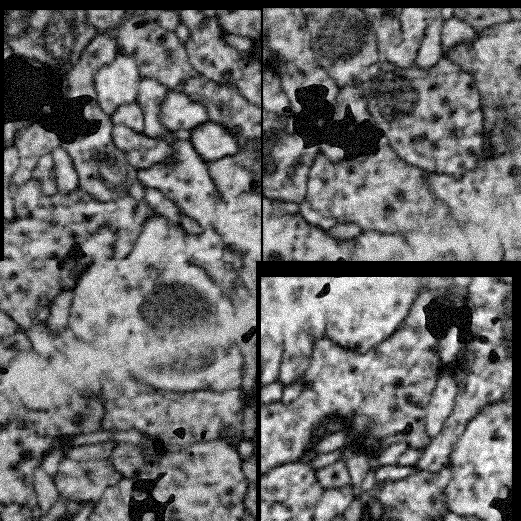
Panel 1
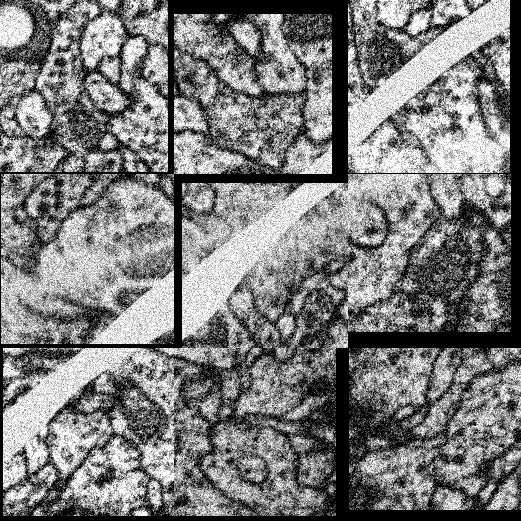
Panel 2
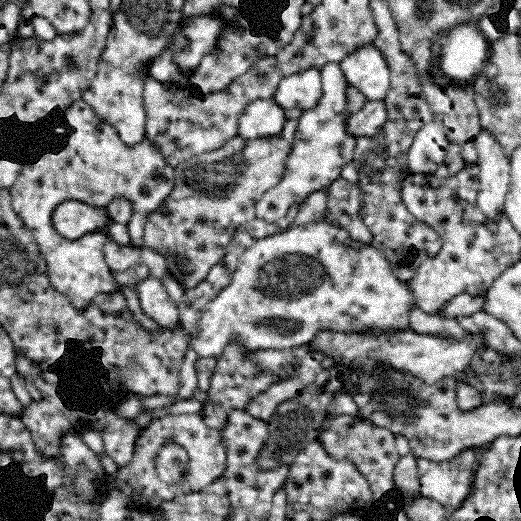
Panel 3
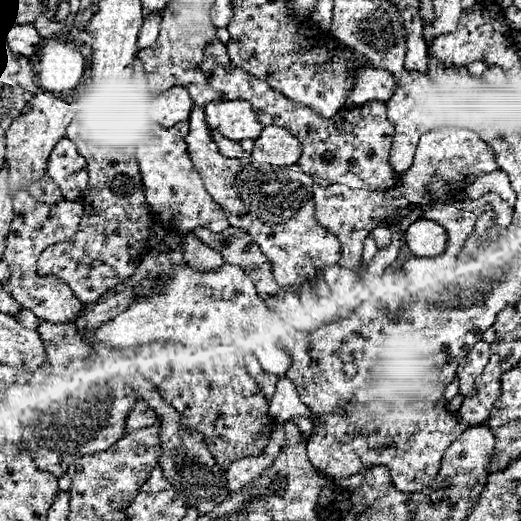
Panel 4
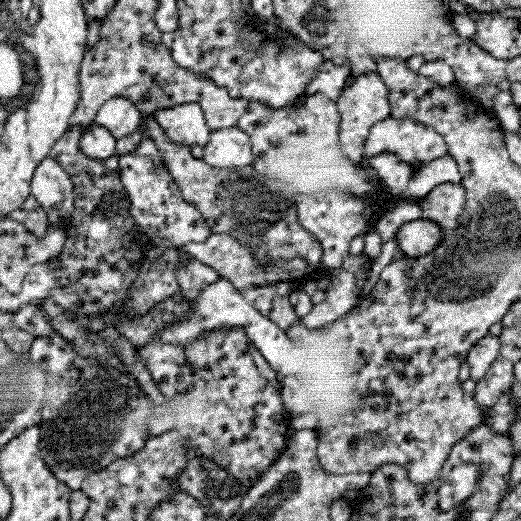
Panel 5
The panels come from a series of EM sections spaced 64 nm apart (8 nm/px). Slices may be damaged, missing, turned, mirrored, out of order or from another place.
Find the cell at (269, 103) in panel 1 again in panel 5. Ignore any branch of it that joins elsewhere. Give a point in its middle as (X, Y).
(219, 37)

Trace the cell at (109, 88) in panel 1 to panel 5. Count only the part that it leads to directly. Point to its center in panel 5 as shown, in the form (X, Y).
(121, 119)

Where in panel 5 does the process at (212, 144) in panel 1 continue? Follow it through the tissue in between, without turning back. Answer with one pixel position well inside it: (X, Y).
(229, 148)

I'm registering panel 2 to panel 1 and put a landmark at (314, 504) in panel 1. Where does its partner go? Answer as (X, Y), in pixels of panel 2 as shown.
(293, 471)

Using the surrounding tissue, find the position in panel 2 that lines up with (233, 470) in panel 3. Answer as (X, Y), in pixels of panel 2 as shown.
(185, 467)

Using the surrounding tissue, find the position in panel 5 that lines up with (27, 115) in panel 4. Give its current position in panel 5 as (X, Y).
(6, 136)

